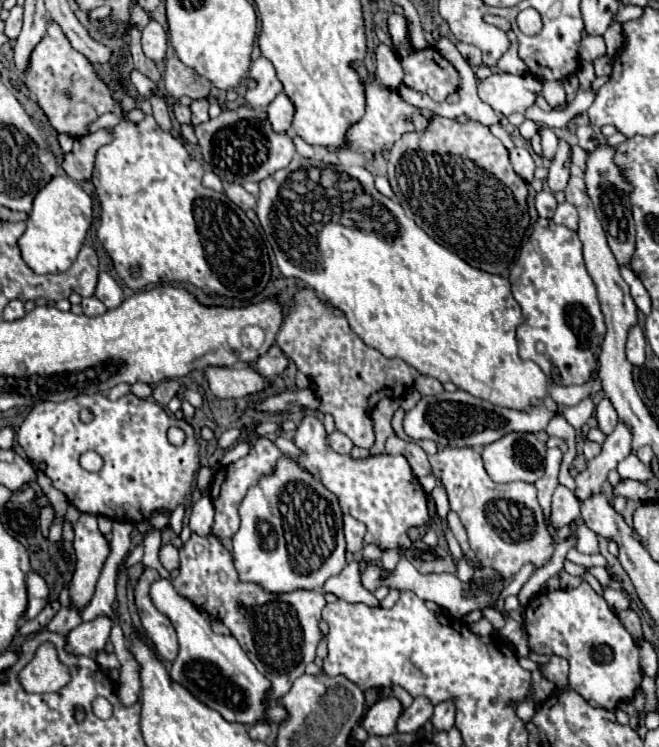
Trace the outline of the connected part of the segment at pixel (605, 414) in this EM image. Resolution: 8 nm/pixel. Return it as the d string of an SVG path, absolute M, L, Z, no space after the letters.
M602 397L600 403L596 405L596 419L598 419L598 427L608 435L616 423L618 423L618 417L616 417L616 409L612 405L612 401L608 397Z

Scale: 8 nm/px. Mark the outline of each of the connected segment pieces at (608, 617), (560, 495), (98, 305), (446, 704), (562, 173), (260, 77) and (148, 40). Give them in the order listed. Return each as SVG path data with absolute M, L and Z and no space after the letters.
M586 581L576 589L556 589L538 595L524 611L524 627L531 651L538 655L556 653L568 659L570 687L592 705L614 709L616 703L630 701L640 687L642 671L637 642L606 605L604 597Z
M558 485L552 495L552 517L550 517L552 525L554 527L570 525L578 515L580 515L580 503L576 501L574 493L564 485Z
M88 297L88 299L82 299L82 309L84 309L84 315L88 315L88 317L94 317L94 315L102 315L104 311L106 311L106 307L104 307L104 303L100 301L100 299L96 299L96 297Z
M454 699L442 701L434 707L434 715L432 715L432 723L438 731L448 731L454 725L456 719L456 703Z
M560 139L556 157L552 159L548 169L548 187L552 193L566 189L570 179L570 163L572 163L572 149L566 139Z
M258 57L250 65L250 79L254 79L256 85L246 89L244 99L252 109L266 109L272 103L272 99L282 91L272 63L264 57Z
M150 21L144 31L142 31L142 49L146 53L148 59L152 61L162 61L166 57L166 31L162 29L160 23L156 21Z

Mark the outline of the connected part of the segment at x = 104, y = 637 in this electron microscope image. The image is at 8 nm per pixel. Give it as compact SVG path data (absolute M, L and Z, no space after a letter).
M98 617L94 621L78 625L66 635L66 651L72 655L86 655L94 659L108 641L110 625L112 623L108 617Z

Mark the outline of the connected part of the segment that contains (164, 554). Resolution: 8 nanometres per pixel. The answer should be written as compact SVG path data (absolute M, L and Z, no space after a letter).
M172 543L160 547L160 563L162 563L164 567L168 567L170 571L178 569L178 549L176 549Z

